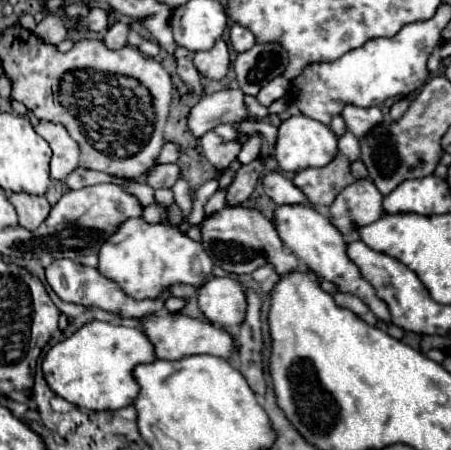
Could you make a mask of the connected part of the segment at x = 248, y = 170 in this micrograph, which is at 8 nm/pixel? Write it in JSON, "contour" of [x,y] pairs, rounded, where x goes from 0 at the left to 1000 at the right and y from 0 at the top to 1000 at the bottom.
{"contour":[[[574,347],[561,360],[534,369],[530,382],[517,391],[517,409],[503,422],[503,453],[525,458],[539,444],[548,444],[557,436],[565,409],[570,409],[583,373],[588,373],[588,351],[583,347]]]}

